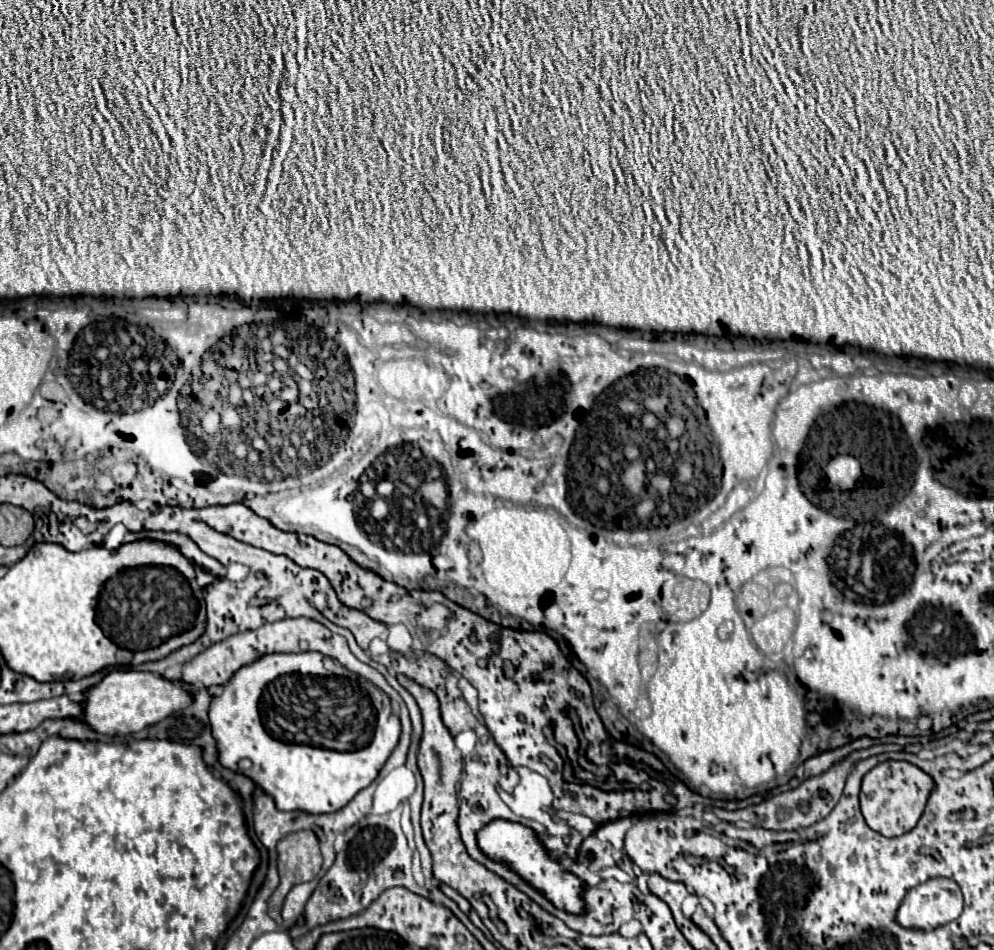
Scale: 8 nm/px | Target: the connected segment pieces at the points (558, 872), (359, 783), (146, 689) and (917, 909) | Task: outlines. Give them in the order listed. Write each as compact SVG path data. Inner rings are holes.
M496 818L490 824L486 824L486 828L478 830L476 842L478 842L478 848L490 860L506 864L522 880L526 880L526 884L530 884L532 888L538 888L538 892L542 892L556 908L570 912L570 914L576 914L576 916L586 912L586 904L582 904L584 880L578 878L576 874L572 874L572 870L568 866L564 866L560 860L556 860L532 828L528 828L520 822Z
M320 652L266 654L254 660L254 664L242 666L224 684L224 692L212 698L208 718L218 748L218 762L224 768L248 776L274 798L278 810L302 810L310 814L336 812L346 806L356 792L378 776L400 738L400 720L390 712L390 698L372 682L362 676L358 680L356 674ZM242 758L250 758L252 768L238 770L238 760Z
M112 670L96 686L86 690L86 700L82 704L82 722L98 734L124 736L140 732L146 726L164 720L172 712L186 708L190 702L192 698L180 686L174 686L162 676L136 670Z
M948 878L930 880L912 888L902 900L896 920L910 930L936 930L962 914L962 892Z

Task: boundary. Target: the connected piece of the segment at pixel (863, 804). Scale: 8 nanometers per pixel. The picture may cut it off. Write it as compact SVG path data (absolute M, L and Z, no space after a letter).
M886 760L872 768L864 780L862 780L862 792L860 792L860 808L866 824L880 832L886 838L896 838L906 832L910 832L926 806L928 794L934 788L934 782L928 774L924 774L920 768L912 766L910 762L894 762Z

